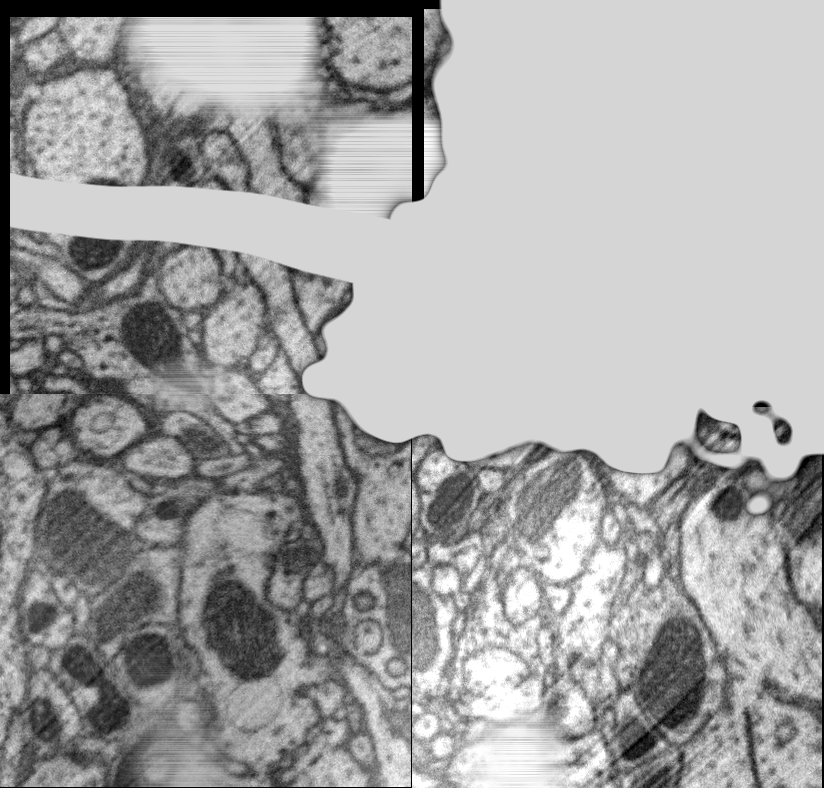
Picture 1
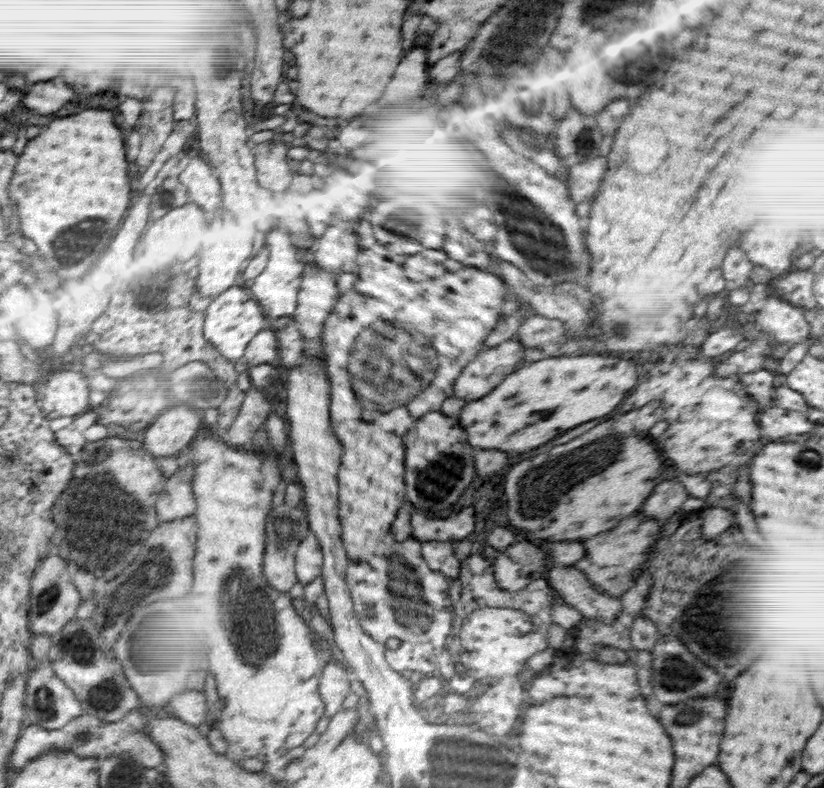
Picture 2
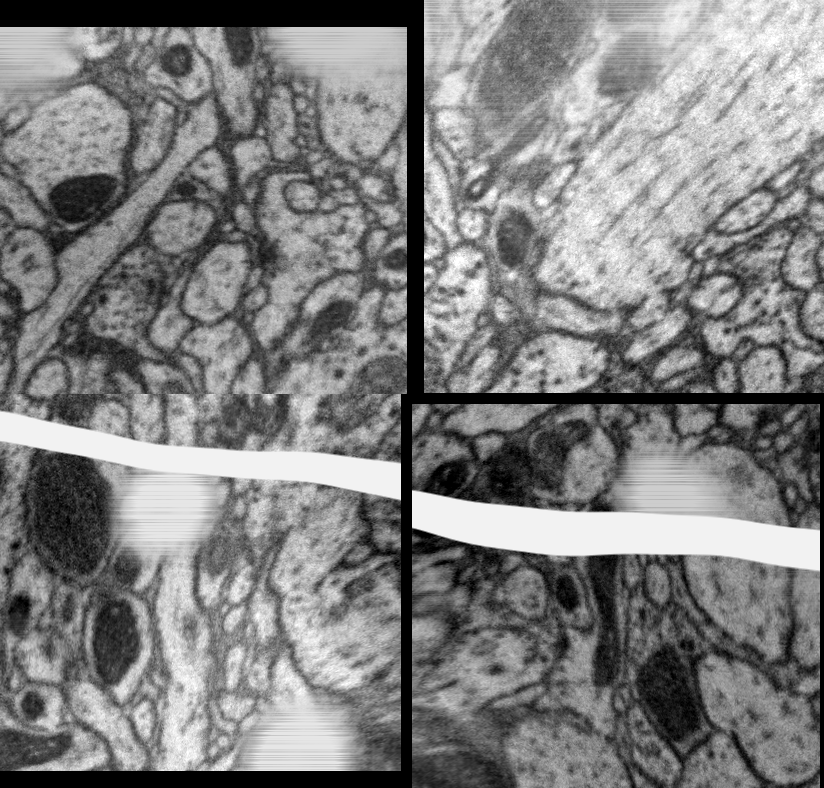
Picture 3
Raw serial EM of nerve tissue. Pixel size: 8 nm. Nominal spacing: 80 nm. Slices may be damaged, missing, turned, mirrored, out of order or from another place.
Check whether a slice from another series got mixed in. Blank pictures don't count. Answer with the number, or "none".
none

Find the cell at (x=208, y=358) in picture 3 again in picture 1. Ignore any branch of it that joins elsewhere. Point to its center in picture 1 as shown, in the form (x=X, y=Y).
(x=235, y=395)

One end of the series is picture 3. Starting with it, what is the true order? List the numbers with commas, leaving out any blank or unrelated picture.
3, 2, 1

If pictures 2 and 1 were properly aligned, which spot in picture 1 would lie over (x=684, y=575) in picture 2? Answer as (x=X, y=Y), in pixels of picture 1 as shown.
(x=633, y=638)

